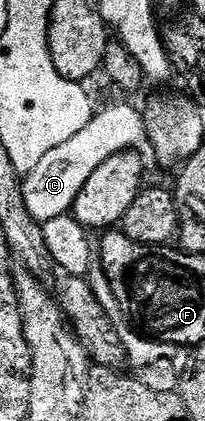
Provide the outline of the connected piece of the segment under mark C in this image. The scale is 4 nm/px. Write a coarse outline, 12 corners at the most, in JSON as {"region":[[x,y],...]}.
{"region":[[127,103],[45,153],[23,179],[29,217],[70,212],[109,157],[145,139]]}

